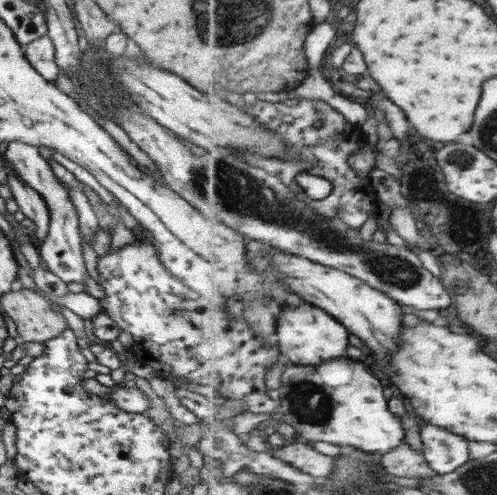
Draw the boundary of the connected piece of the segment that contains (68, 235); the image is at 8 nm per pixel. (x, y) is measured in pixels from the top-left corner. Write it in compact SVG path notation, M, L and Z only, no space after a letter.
M20 141L9 142L3 158L8 161L13 170L18 172L20 179L40 193L43 196L42 199L46 201L50 226L46 239L37 246L44 267L66 283L80 282L80 284L86 285L86 274L88 272L84 263L84 248L82 247L82 238L78 227L78 214L70 200L68 190L58 183L59 180L52 173L48 160L44 159L38 153L38 149L30 144Z

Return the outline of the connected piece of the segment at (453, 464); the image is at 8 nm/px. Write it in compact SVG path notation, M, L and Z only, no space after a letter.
M423 422L421 426L423 450L428 464L436 472L440 472L440 475L458 470L473 458L470 452L470 440L464 436L428 422Z

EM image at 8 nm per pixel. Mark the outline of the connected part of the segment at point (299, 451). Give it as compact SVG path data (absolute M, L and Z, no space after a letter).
M293 441L284 448L275 448L274 455L317 477L328 479L336 472L336 458L318 452L314 445Z

